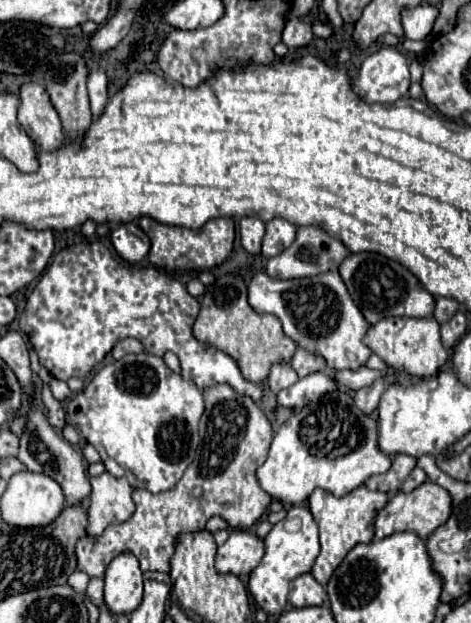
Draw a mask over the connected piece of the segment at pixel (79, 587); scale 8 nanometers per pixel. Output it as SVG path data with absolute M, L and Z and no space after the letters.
M75 571L75 573L71 573L71 577L69 577L69 585L71 585L75 591L79 591L81 595L85 593L87 583L89 583L89 577L87 577L83 571Z

